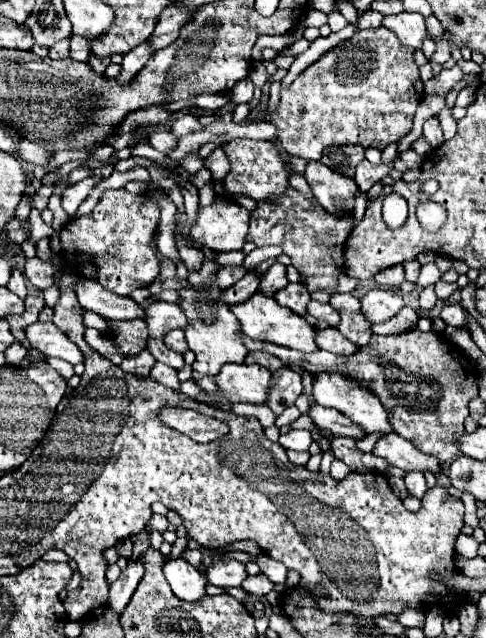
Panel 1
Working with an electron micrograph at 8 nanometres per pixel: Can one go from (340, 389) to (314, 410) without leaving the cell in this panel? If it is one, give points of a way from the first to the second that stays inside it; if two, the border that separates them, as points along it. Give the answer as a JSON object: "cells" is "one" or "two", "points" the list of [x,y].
{"cells":"two","points":[[315,404],[334,408],[341,412],[341,414],[345,414],[355,424],[361,426],[367,434]]}

